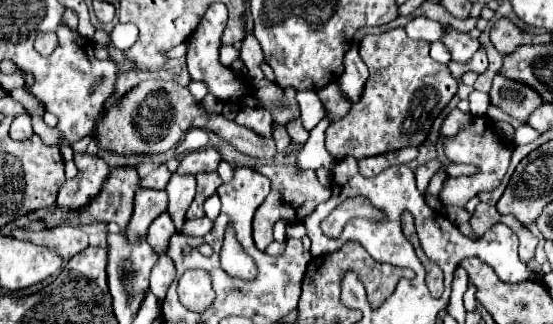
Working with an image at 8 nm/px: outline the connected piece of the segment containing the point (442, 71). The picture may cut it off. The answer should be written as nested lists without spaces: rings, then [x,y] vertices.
[[[403,27],[379,35],[365,35],[359,45],[359,55],[371,75],[361,99],[353,103],[343,119],[327,129],[327,151],[333,157],[353,155],[355,159],[365,159],[407,145],[419,147],[435,117],[455,95],[457,79],[449,73],[447,65],[431,59],[427,41],[409,39]]]

